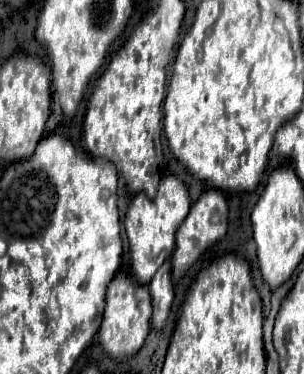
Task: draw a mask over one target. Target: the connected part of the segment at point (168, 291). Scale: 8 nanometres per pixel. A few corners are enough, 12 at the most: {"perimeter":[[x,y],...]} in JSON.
{"perimeter":[[172,261],[150,281],[152,327],[162,329],[174,299]]}

